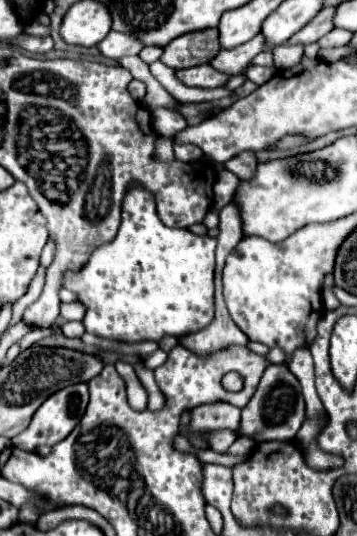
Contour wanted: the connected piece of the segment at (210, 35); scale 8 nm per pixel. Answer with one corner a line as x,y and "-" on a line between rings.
198,30
194,34
184,34
182,38
174,38
170,46
164,48
164,54
160,56
160,62
166,66
178,70
178,68
190,68
198,64
210,62
214,54
218,54
218,32
214,30

